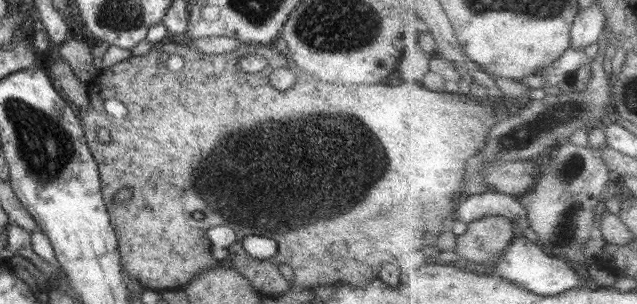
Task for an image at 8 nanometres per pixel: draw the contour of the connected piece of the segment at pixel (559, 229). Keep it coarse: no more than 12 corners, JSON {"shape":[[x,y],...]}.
{"shape":[[564,142],[521,196],[538,243],[586,262],[605,146]]}

